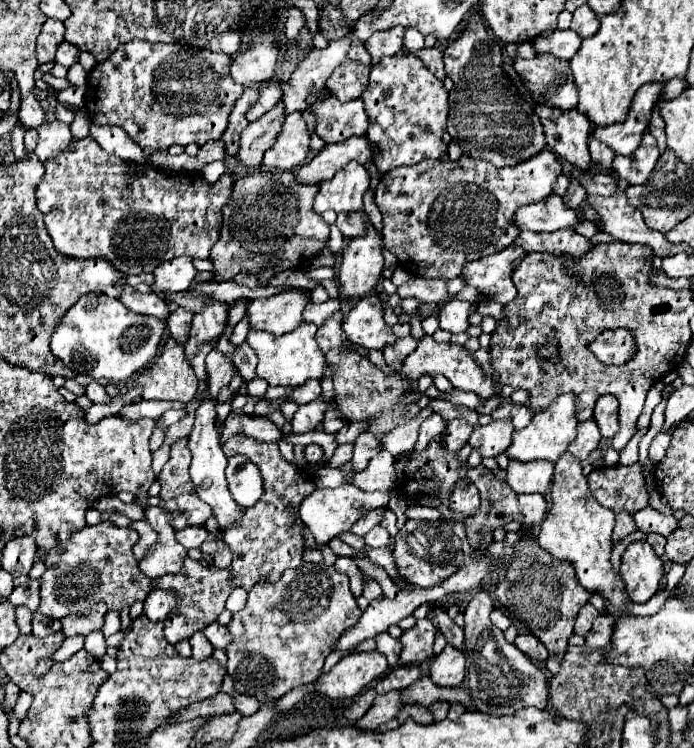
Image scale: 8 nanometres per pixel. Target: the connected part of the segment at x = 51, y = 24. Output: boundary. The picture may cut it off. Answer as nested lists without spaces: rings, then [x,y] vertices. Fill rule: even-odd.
[[[47,19],[43,23],[43,29],[41,29],[39,39],[37,39],[37,61],[39,61],[39,65],[43,65],[55,57],[55,49],[63,41],[63,33],[65,33],[65,25],[61,21]]]

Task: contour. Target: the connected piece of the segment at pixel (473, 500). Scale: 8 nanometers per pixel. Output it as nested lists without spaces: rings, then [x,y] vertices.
[[[461,479],[455,483],[453,495],[451,495],[451,509],[465,513],[465,515],[473,515],[479,507],[479,491],[473,483],[469,483],[467,479]]]

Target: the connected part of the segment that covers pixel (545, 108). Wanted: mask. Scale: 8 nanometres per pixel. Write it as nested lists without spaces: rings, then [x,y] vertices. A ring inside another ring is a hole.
[[[537,105],[535,113],[541,117],[547,145],[573,167],[585,171],[591,167],[587,149],[591,121],[577,109],[549,109],[549,105]]]

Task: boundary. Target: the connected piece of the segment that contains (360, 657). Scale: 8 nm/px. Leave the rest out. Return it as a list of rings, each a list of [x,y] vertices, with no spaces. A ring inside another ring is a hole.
[[[349,653],[329,673],[317,679],[317,691],[331,699],[355,697],[365,691],[373,683],[373,679],[387,673],[387,669],[389,665],[383,653]]]

